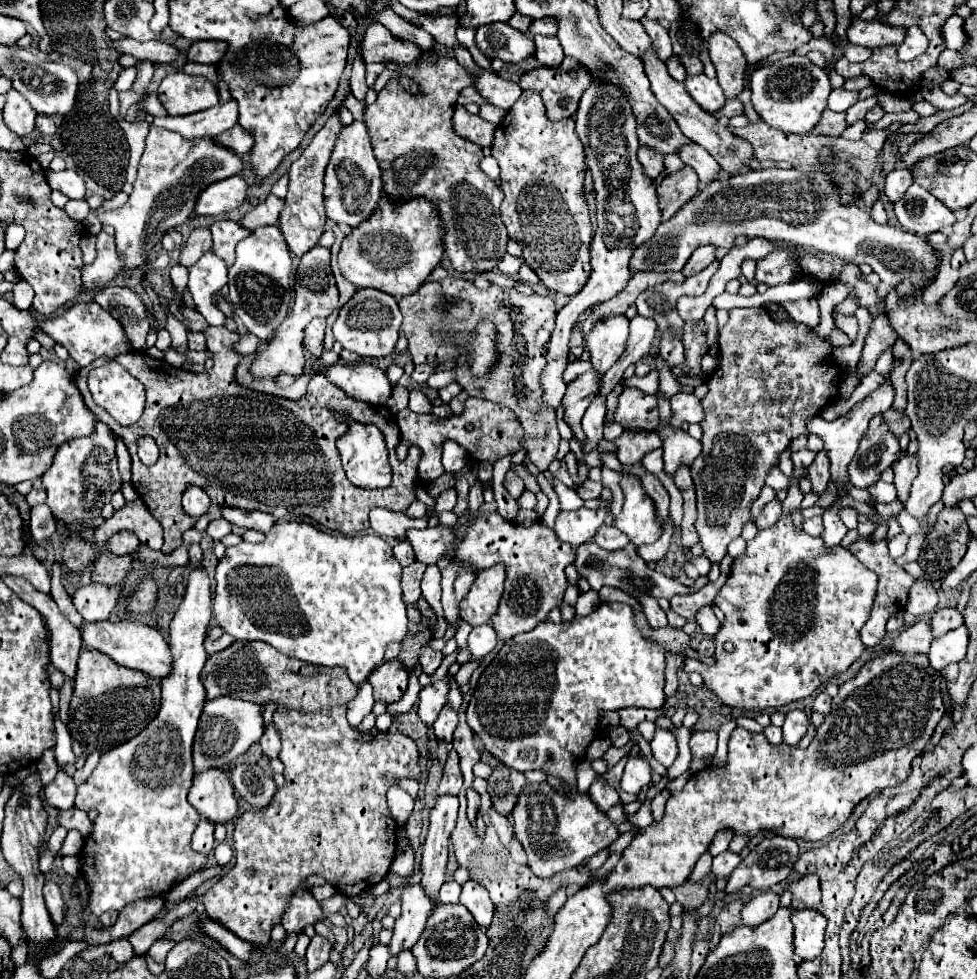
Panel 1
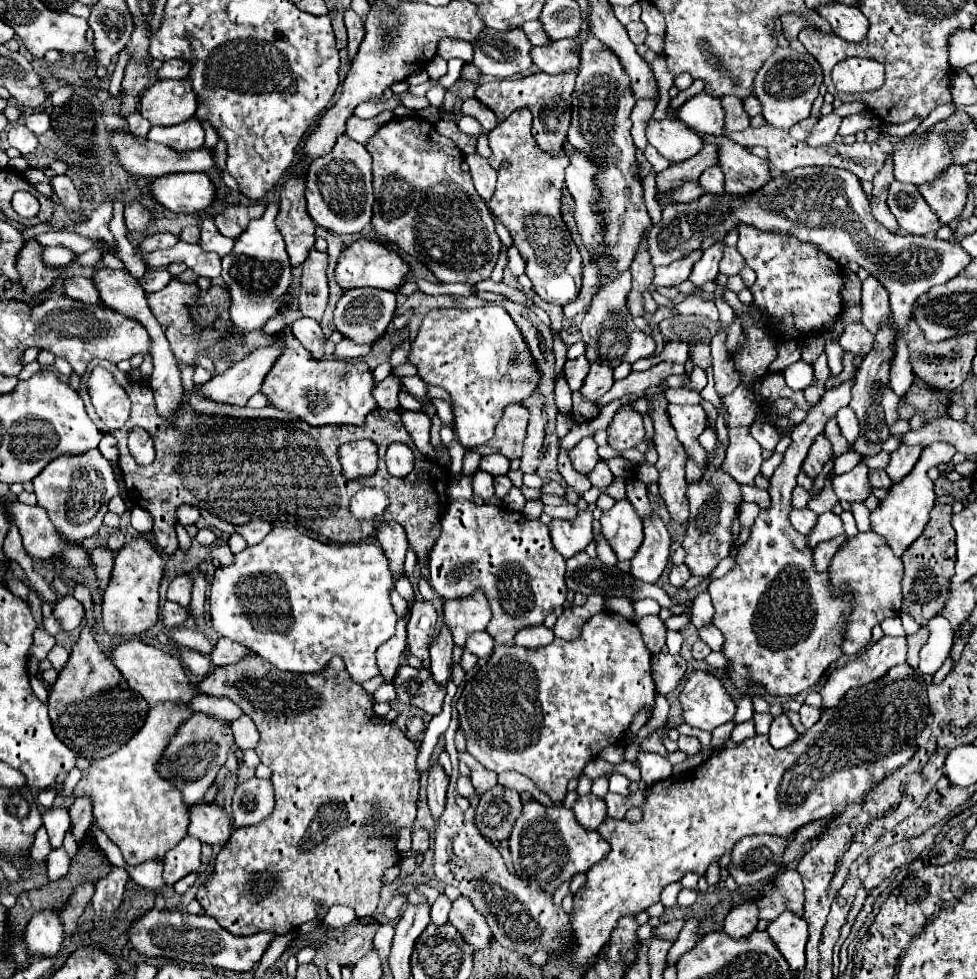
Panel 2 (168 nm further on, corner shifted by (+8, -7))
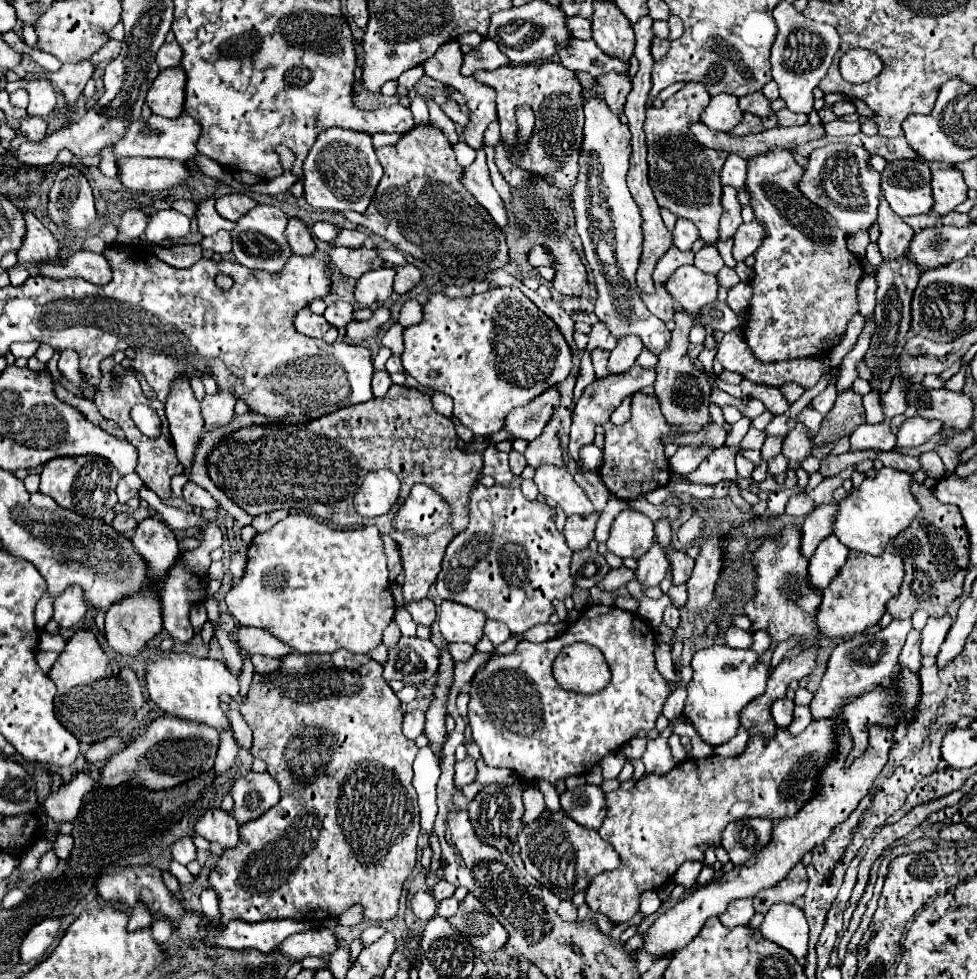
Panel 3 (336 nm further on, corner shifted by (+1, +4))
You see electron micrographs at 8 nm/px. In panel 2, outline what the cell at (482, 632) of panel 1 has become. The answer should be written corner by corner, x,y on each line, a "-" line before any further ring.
479,631
479,633
469,635
465,649
475,653
477,657
489,657
493,653
493,645
495,645
493,637
487,631

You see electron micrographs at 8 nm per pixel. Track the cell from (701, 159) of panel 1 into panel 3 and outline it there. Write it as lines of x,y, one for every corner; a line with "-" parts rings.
730,154
720,170
722,186
732,186
740,190
744,186
744,176
746,176
744,168
746,168
746,160
738,154

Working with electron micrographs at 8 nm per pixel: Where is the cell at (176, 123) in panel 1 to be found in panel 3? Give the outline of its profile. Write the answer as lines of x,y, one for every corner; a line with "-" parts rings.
188,114
178,116
176,120
162,118
162,116
150,116
148,120
140,118
134,124
130,124
126,136
114,146
114,158
130,158
130,156
162,156
162,158
176,158
176,160
192,160
198,154
196,142
200,138
200,124

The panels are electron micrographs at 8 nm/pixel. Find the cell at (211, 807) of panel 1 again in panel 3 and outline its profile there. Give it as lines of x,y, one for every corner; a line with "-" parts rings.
210,808
196,822
196,832
220,848
238,844
238,822
222,808

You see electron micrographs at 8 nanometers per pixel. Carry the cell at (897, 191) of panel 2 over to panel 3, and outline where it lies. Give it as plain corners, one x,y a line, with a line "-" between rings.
896,160
882,172
882,192
898,216
930,214
934,206
930,168
920,160

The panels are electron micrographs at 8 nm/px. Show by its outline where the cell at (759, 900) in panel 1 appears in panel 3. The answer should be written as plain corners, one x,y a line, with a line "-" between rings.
748,898
748,900
734,900
728,906
728,912
724,912
724,916
718,918
726,928
734,928
748,924
752,916
754,916
754,906
752,906
752,898

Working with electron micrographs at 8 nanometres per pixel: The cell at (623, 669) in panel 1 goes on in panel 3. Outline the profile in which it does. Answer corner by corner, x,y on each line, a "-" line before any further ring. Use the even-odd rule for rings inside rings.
592,604
582,612
576,624
568,626
564,634
552,640
540,644
522,640
510,654
494,652
490,660
472,678
468,704
468,724
484,762
494,768
510,768
518,772
524,780
544,778
554,784
558,778
568,778
572,774
588,774
606,754
620,750
622,744
634,738
638,730
654,730
656,720
662,714
662,706
672,692
668,682
656,670
654,648
656,636
638,614
624,612
616,606
-
576,642
596,646
604,654
604,660
612,672
610,684
596,694
568,692
556,682
552,674
554,658
560,654
562,648
572,646

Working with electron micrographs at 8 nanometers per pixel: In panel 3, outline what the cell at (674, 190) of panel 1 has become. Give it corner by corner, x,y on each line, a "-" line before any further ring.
744,114
744,118
736,124
736,128
732,128
728,134
730,136
748,136
748,134
758,134
764,128
760,128
760,118
752,116
752,114

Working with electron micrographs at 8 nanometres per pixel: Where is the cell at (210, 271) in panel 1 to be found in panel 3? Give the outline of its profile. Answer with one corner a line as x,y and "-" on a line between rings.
216,232
214,236
210,236
210,238
204,238
202,242
202,248
204,250
212,250
214,254
228,254
230,252
230,248
232,248
232,244
230,244
230,234
228,232

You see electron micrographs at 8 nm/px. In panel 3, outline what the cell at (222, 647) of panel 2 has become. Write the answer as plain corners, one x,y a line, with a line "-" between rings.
240,626
236,632
236,642
248,656
262,654
270,658
282,658
288,654
288,648
284,648
284,644
280,644
274,636
268,636
268,632
260,632
258,628

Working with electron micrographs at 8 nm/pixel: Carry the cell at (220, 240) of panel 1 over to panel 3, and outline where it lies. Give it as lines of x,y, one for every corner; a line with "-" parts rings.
208,198
204,202
200,202
200,210
198,210
198,232
202,236
212,236
220,230
228,230
232,232
236,226
236,222
224,220
216,208
214,208
214,198

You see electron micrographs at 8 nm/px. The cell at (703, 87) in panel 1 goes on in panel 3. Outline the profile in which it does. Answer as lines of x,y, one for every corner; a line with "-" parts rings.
728,94
712,96
710,104
702,110
700,120
712,130
722,130
722,132
732,130
742,120
742,114
738,108
738,98
728,96

